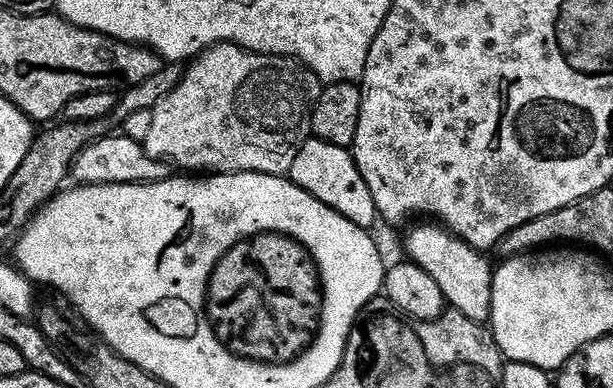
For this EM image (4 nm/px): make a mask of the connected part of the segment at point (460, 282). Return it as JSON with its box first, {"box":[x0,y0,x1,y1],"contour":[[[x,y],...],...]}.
{"box":[405,225,493,322],"contour":[[[421,225],[418,229],[413,229],[405,237],[405,249],[408,260],[414,261],[419,267],[423,267],[423,271],[427,271],[427,275],[431,275],[431,279],[435,279],[435,283],[439,283],[439,291],[443,291],[448,308],[459,311],[463,315],[467,315],[467,319],[488,322],[489,312],[491,311],[491,291],[493,269],[484,252],[480,249],[473,249],[465,244],[464,241],[453,236],[448,228],[436,227],[432,229],[429,225]]]}

